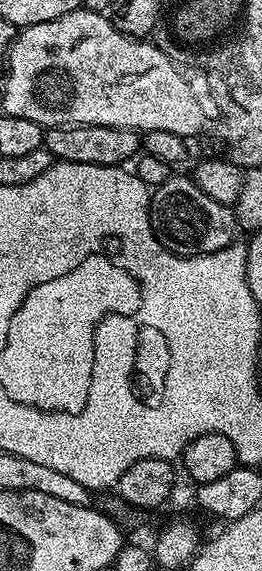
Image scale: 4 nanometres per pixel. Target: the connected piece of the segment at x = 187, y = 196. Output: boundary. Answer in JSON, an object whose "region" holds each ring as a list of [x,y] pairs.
{"region":[[[173,175],[166,183],[155,186],[150,193],[152,202],[150,223],[154,235],[171,253],[180,257],[202,257],[206,253],[222,251],[237,240],[238,226],[235,212],[222,203],[214,203],[210,195],[196,186],[191,176]]]}

